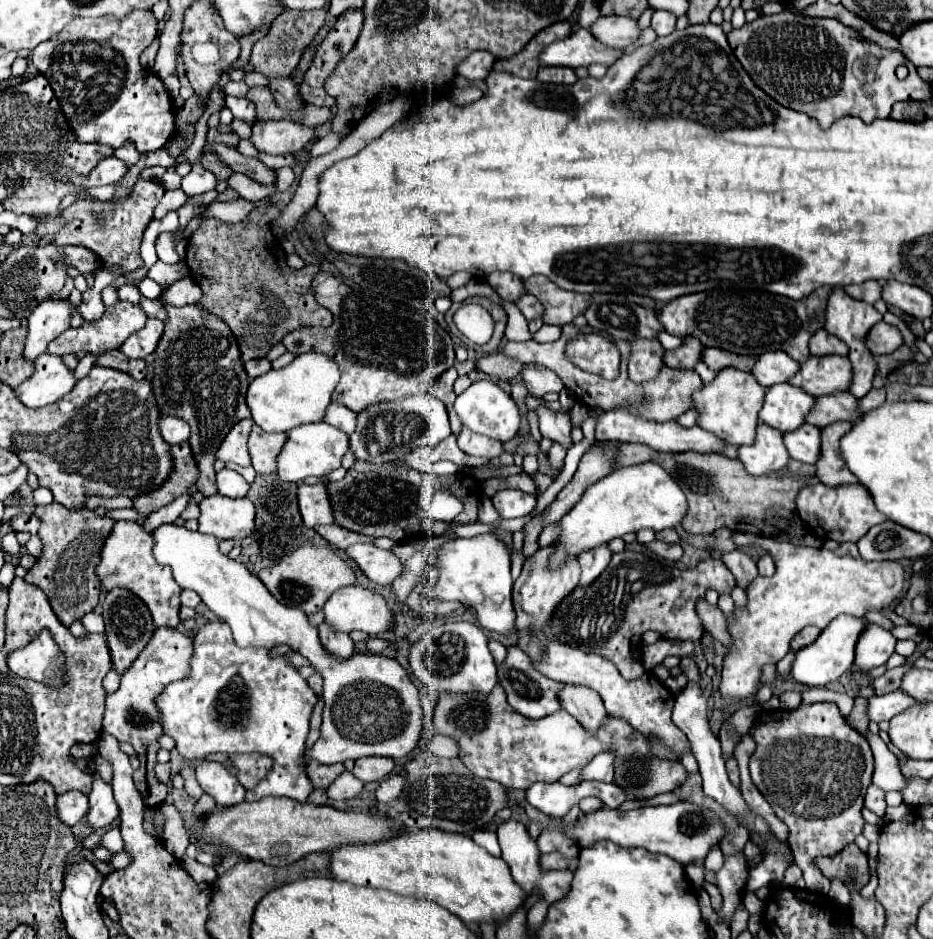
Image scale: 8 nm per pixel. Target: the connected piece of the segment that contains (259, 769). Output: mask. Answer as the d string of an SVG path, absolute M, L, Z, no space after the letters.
M244 754L244 756L228 756L228 760L236 768L236 776L246 790L250 790L254 782L262 780L262 776L266 776L272 768L272 760L268 756Z

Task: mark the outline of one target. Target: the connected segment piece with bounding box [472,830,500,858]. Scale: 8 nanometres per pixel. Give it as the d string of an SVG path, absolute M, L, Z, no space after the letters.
M478 830L478 832L474 832L472 834L472 840L478 844L478 846L482 846L484 850L488 850L492 856L500 856L500 852L498 852L498 838L496 838L496 834L494 832L484 832L484 830Z

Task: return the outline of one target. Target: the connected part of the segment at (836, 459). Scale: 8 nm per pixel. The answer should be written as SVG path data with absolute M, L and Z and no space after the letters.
M836 422L822 428L822 456L816 464L816 476L826 486L858 482L858 478L846 468L846 462L840 456L840 438L850 432L850 428L850 422Z

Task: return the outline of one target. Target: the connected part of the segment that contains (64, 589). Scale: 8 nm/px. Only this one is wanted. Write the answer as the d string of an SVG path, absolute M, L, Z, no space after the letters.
M58 502L36 506L34 516L40 518L38 538L44 542L44 550L42 560L36 562L24 579L48 594L48 600L60 622L70 626L74 620L80 620L84 614L92 612L98 604L100 584L94 568L100 560L100 548L110 534L114 520L108 516L98 516L94 510L86 508L82 512L70 512Z

